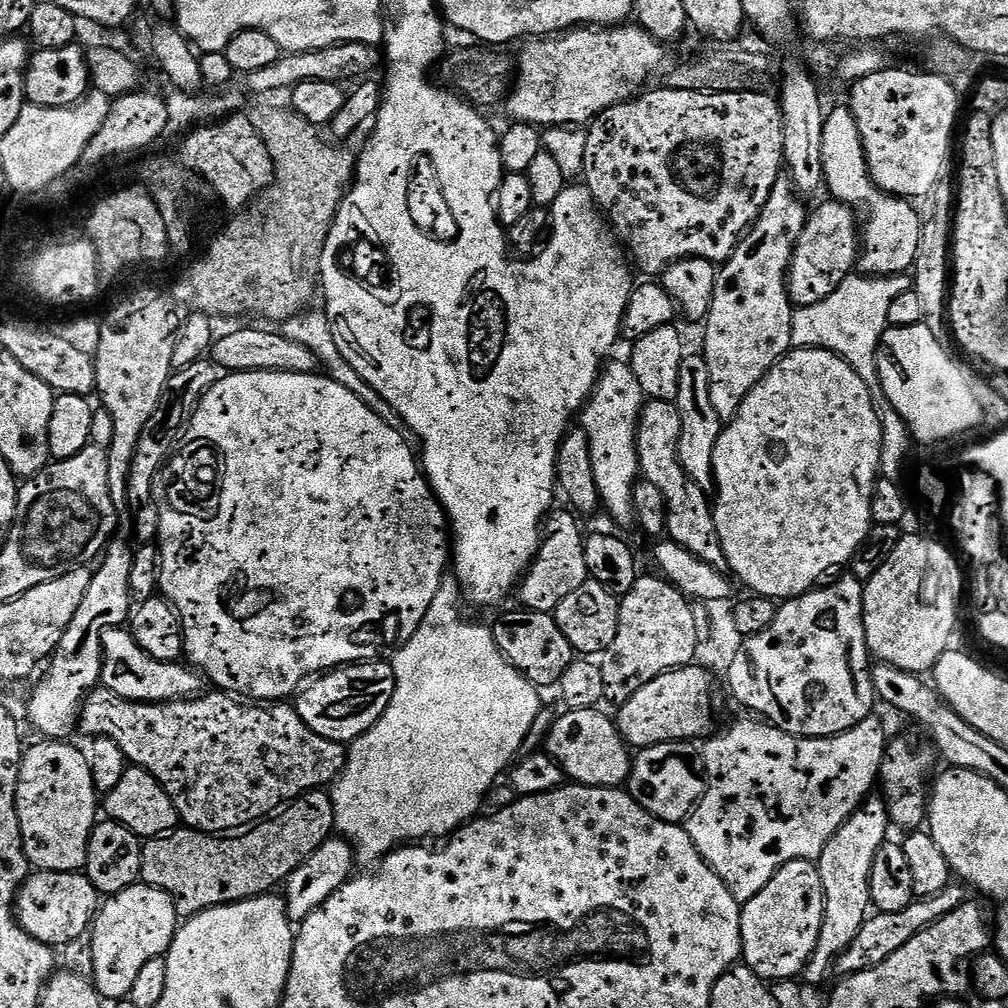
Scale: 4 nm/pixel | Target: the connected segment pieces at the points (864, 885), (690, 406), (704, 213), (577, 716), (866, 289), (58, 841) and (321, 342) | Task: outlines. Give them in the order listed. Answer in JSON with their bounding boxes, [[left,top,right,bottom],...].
[[802,794,890,984],[674,355,722,490],[582,86,785,277],[546,707,634,788],[792,274,913,387],[16,740,98,872],[280,308,423,453]]

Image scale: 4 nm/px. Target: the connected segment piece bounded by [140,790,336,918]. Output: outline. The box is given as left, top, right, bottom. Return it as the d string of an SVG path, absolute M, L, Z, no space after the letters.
M317 790L307 792L304 796L299 796L293 800L287 808L283 809L282 814L275 818L269 818L253 827L251 830L245 831L243 834L232 834L227 838L222 836L207 836L205 832L196 832L192 828L183 826L177 827L166 836L152 838L144 844L144 853L142 854L142 870L140 871L140 880L148 884L152 888L160 888L166 895L172 897L172 901L176 903L176 915L180 918L191 918L197 916L200 912L205 912L211 908L217 908L223 904L237 904L243 900L249 900L255 896L263 896L271 893L273 890L279 889L281 885L287 881L288 875L295 870L303 860L310 858L310 854L314 854L314 850L318 850L318 846L322 846L322 842L326 842L333 835L336 827L336 819L334 818L334 806L332 805L331 795L327 791Z

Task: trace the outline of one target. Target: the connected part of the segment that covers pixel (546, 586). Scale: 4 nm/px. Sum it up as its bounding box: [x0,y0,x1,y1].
[518,510,589,613]

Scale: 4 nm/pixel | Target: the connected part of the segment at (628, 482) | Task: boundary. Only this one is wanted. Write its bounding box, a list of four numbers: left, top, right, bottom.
[578,360,646,524]

